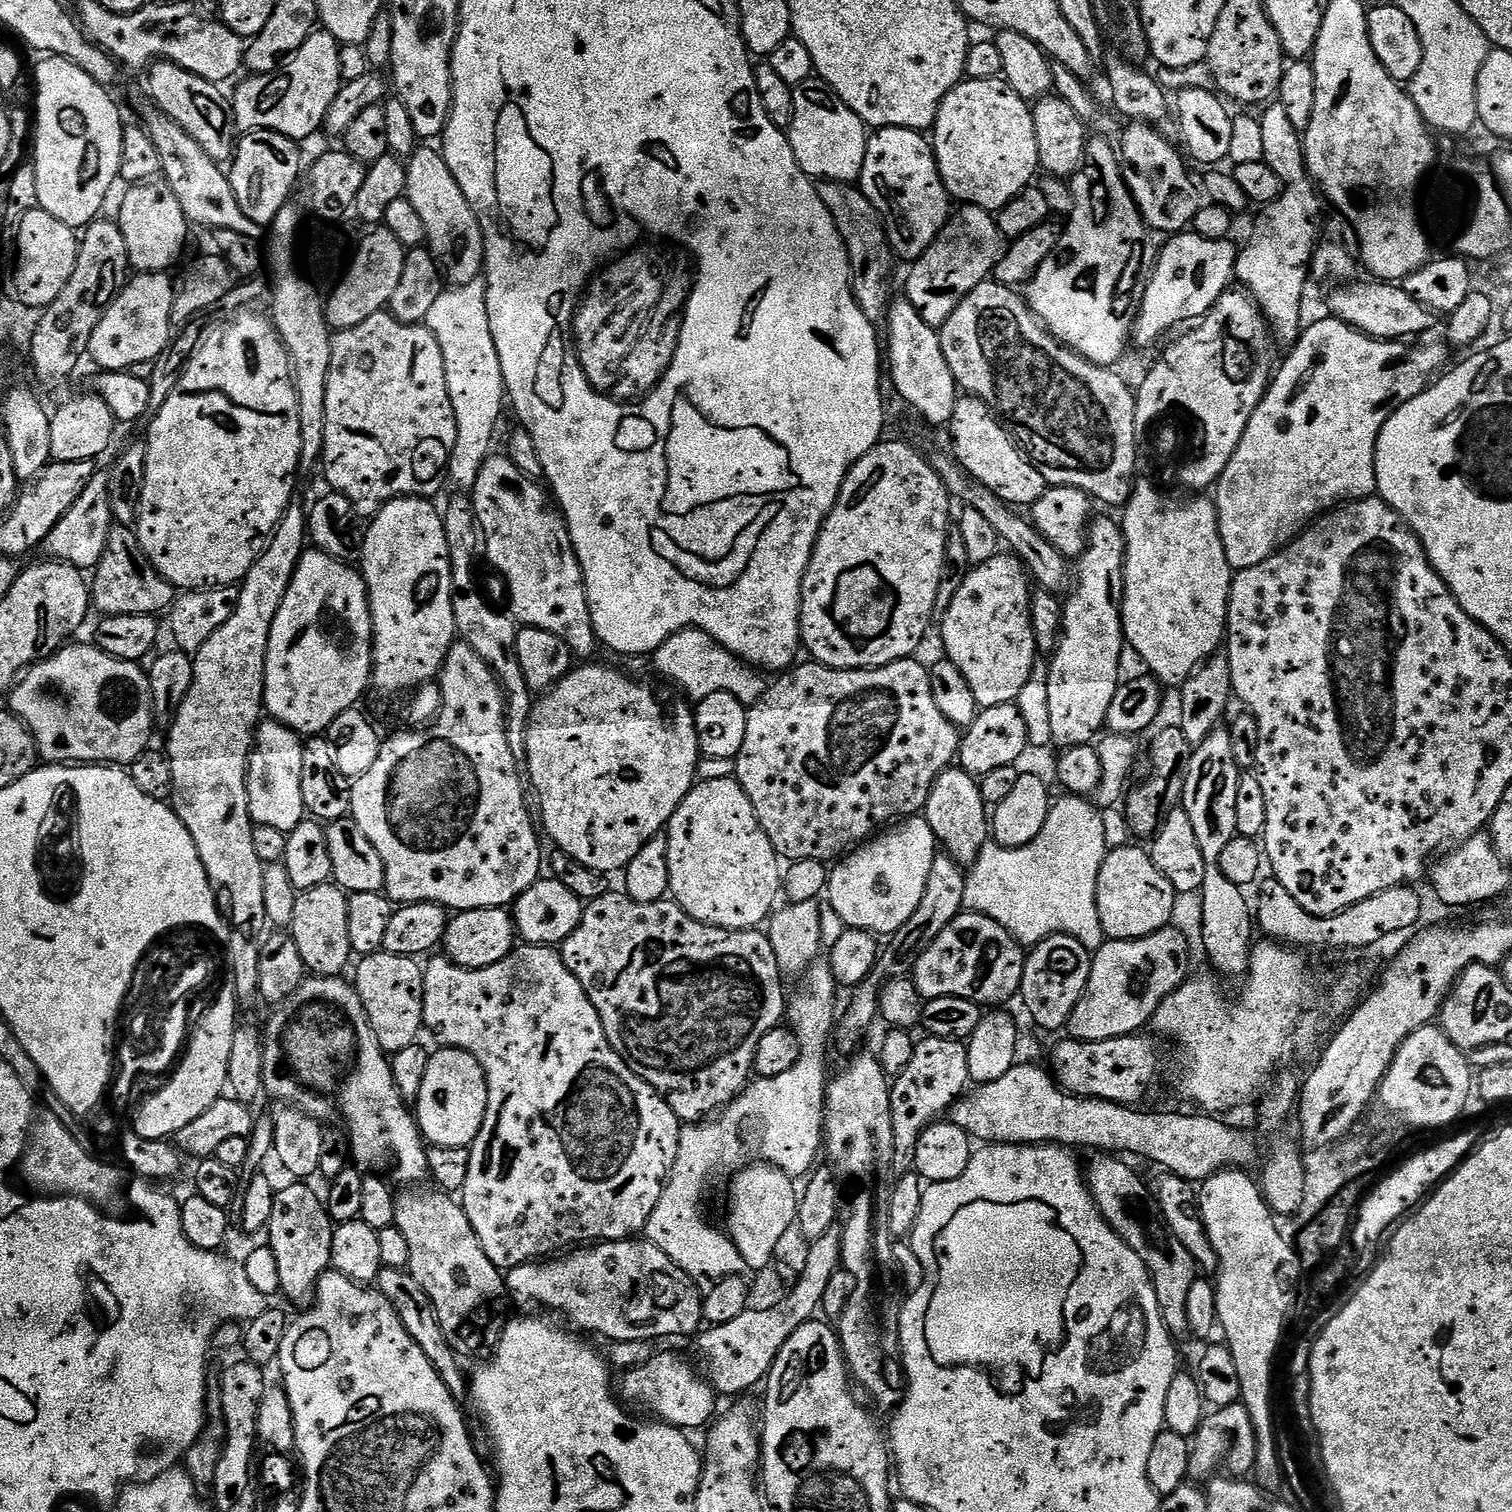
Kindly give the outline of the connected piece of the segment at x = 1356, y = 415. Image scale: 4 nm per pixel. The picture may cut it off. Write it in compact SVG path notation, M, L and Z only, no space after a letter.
M1327 319L1320 320L1317 324L1310 325L1309 328L1307 325L1301 331L1300 339L1291 345L1289 352L1292 353L1285 358L1284 365L1281 368L1279 365L1275 369L1268 391L1260 399L1260 405L1254 410L1254 414L1246 426L1246 434L1242 434L1242 442L1238 442L1238 450L1234 450L1226 470L1214 485L1214 493L1216 492L1214 503L1220 523L1222 546L1226 550L1226 558L1234 570L1258 566L1262 562L1266 562L1266 558L1270 558L1282 548L1287 548L1309 524L1323 516L1325 512L1353 500L1369 499L1376 492L1376 443L1382 426L1403 404L1410 402L1410 398L1414 398L1419 392L1424 391L1429 384L1433 383L1437 373L1449 363L1449 361L1447 362L1449 349L1443 343L1441 343L1442 345L1424 344L1421 348L1411 348L1408 345L1411 343L1398 340L1376 340L1372 336L1358 331L1357 328L1343 324L1338 319Z

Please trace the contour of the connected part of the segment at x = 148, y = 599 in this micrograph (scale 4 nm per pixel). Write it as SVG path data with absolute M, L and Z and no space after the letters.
M114 526L109 530L105 552L97 562L90 580L90 604L104 616L156 616L167 613L178 592L172 584L158 574L158 570L140 549L132 528Z

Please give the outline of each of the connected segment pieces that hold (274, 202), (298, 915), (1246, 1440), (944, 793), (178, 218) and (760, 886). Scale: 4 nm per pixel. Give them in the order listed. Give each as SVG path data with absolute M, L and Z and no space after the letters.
M260 129L245 133L237 141L236 154L228 172L231 188L242 212L261 228L271 225L273 218L287 205L299 174L301 177L303 166L299 148L295 140Z
M335 882L314 886L297 895L290 935L297 943L298 953L302 956L304 967L309 973L316 976L339 977L343 973L340 971L347 966L348 959L353 959L348 898L349 893Z
M1242 1402L1215 1409L1211 1414L1205 1415L1200 1423L1200 1429L1196 1431L1195 1436L1191 1437L1190 1443L1192 1453L1188 1474L1193 1481L1207 1481L1219 1473L1216 1472L1219 1468L1224 1467L1228 1467L1232 1471L1229 1473L1236 1478L1247 1477L1255 1469L1256 1431L1248 1413L1248 1407Z
M959 766L946 769L936 779L922 815L934 830L939 847L962 865L975 863L985 844L989 843L990 812L980 793L977 777Z
M145 182L131 185L127 191L124 201L120 204L118 223L126 238L129 265L137 273L168 272L171 264L183 254L184 247L188 244L188 231L190 231L186 214L182 214L182 206L179 204L178 198L174 198L174 190L170 190L163 182Z
M718 778L717 780L700 780L687 794L684 801L678 806L678 810L672 815L668 821L666 829L668 837L668 857L670 858L670 896L679 904L680 909L686 914L690 914L690 918L694 918L703 924L712 924L716 928L729 928L730 930L756 930L761 927L772 916L774 909L777 907L776 895L782 892L782 868L780 872L781 857L776 855L774 846L770 842L770 838L766 834L766 830L762 830L762 826L758 822L758 818L754 814L754 806L750 802L750 798L746 798L746 790L742 790L742 786L734 778Z

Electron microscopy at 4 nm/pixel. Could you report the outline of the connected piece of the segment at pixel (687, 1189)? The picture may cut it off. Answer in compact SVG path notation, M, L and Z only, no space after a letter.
M817 958L799 977L798 983L800 992L793 998L791 995L786 1004L787 1023L800 1040L798 1062L794 1062L786 1074L753 1079L735 1102L716 1118L721 1120L692 1122L681 1127L678 1158L672 1167L672 1175L664 1186L662 1198L658 1198L658 1206L654 1206L654 1214L650 1214L644 1227L646 1239L668 1255L691 1280L696 1274L718 1274L721 1280L729 1280L731 1276L744 1276L746 1272L744 1258L732 1237L727 1231L720 1229L719 1232L700 1209L708 1179L715 1172L731 1173L745 1163L740 1153L744 1148L740 1141L744 1120L756 1120L756 1132L760 1135L759 1159L773 1168L781 1168L787 1176L807 1177L813 1171L816 1151L819 1148L821 1151L824 1098L830 1083L824 1055L838 1024L838 985L831 959Z

